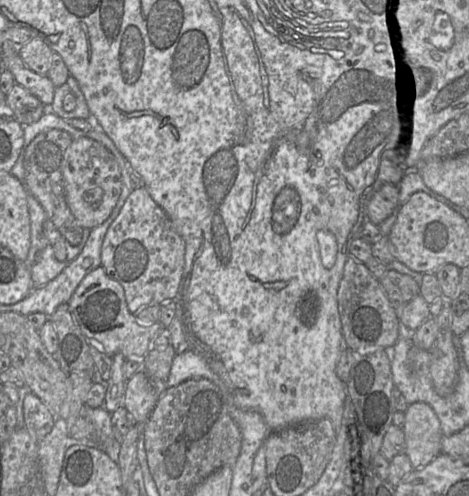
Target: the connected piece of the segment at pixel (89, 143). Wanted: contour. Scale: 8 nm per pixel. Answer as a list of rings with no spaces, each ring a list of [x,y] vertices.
[[[73,138],[64,154],[63,181],[66,203],[78,224],[92,229],[108,219],[122,190],[120,166],[101,143],[89,138]]]

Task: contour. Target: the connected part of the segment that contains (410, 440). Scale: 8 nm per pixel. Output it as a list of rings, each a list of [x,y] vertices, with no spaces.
[[[423,402],[409,404],[404,415],[405,454],[414,468],[423,468],[442,453],[440,420],[432,407]]]

